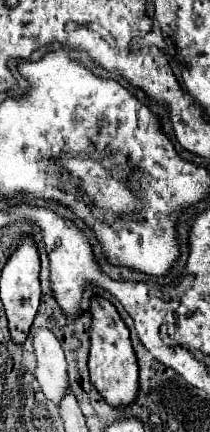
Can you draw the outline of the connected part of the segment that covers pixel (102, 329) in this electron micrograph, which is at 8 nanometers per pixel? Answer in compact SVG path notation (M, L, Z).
M92 298L90 312L92 312L92 334L90 334L92 348L90 348L90 358L88 358L90 380L110 406L114 408L130 406L138 394L138 362L136 362L136 352L130 342L128 326L116 312L114 304L110 304L104 298Z

